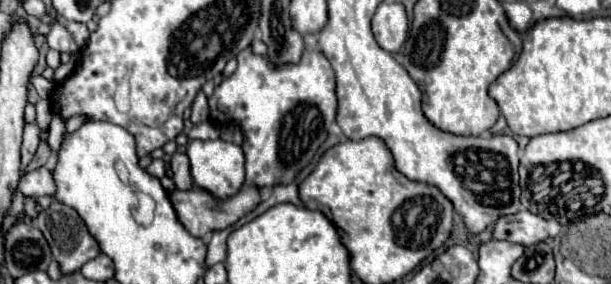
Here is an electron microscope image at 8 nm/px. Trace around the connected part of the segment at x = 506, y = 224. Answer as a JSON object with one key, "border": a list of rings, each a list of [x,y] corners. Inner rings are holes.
{"border":[[[519,211],[511,217],[501,217],[493,229],[495,239],[505,239],[521,245],[535,245],[549,237],[547,221],[539,215]]]}

